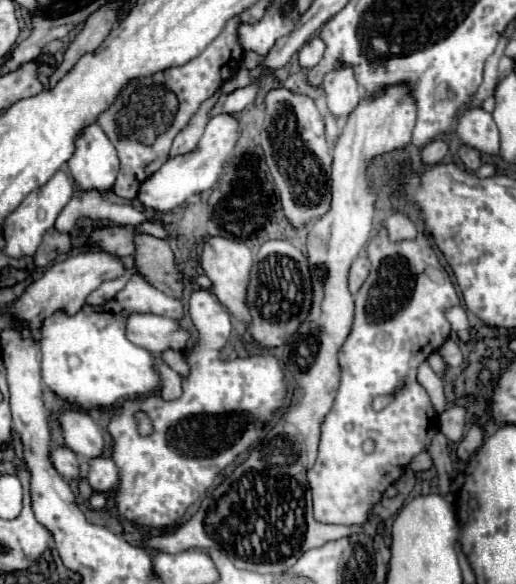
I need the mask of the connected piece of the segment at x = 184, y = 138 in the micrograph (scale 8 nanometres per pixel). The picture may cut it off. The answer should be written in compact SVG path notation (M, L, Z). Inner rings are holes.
M217 91L211 99L207 99L207 101L201 103L199 111L191 117L191 121L187 123L187 127L175 137L173 147L171 147L171 157L179 155L179 153L193 151L193 149L197 147L197 143L199 143L199 139L201 139L201 135L203 135L203 129L205 129L205 125L207 125L207 121L209 121L209 111L211 111L211 107L217 103L219 95L221 95L221 91Z

